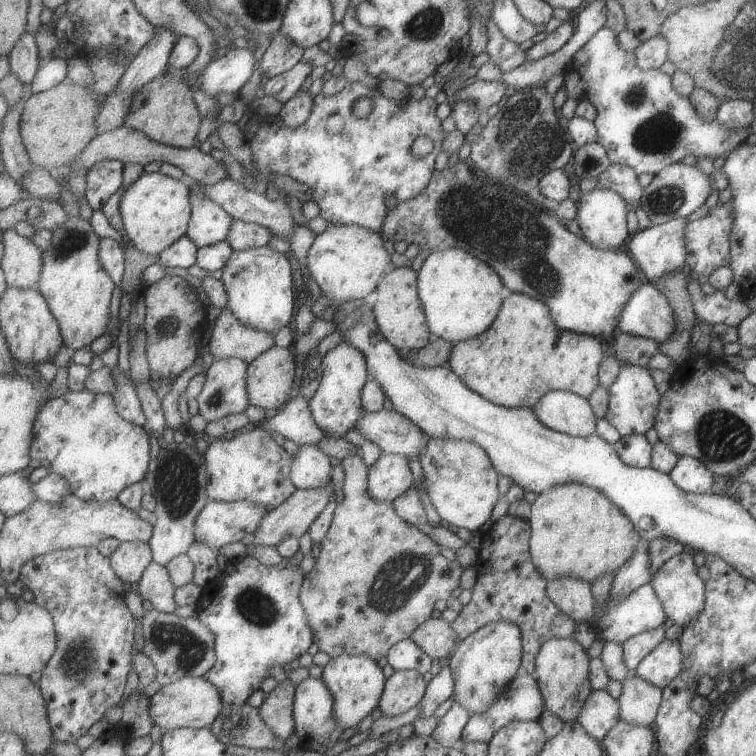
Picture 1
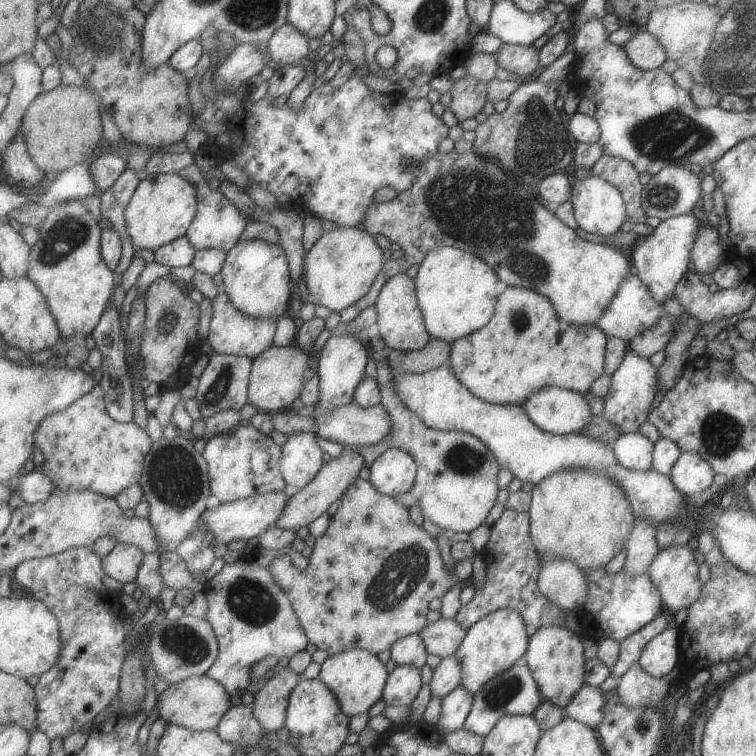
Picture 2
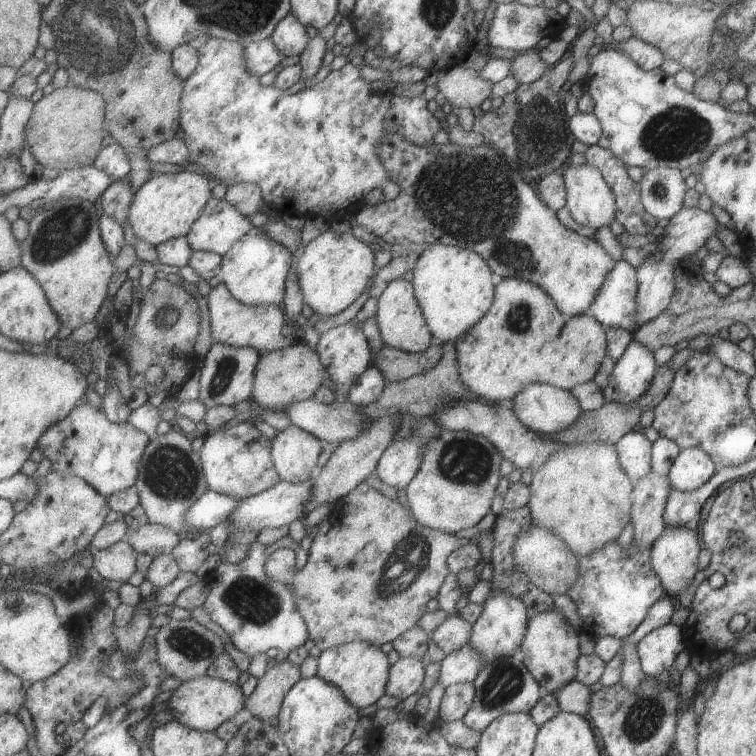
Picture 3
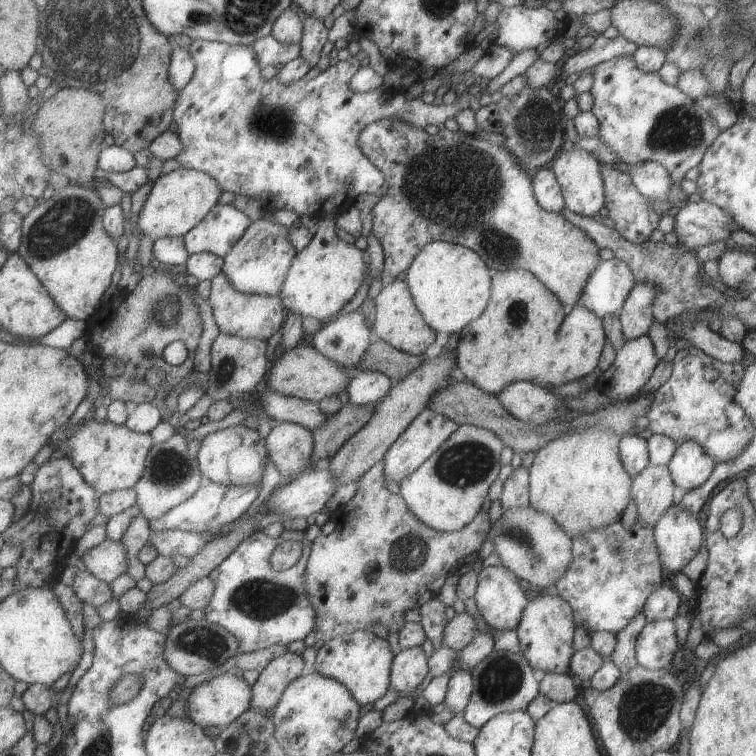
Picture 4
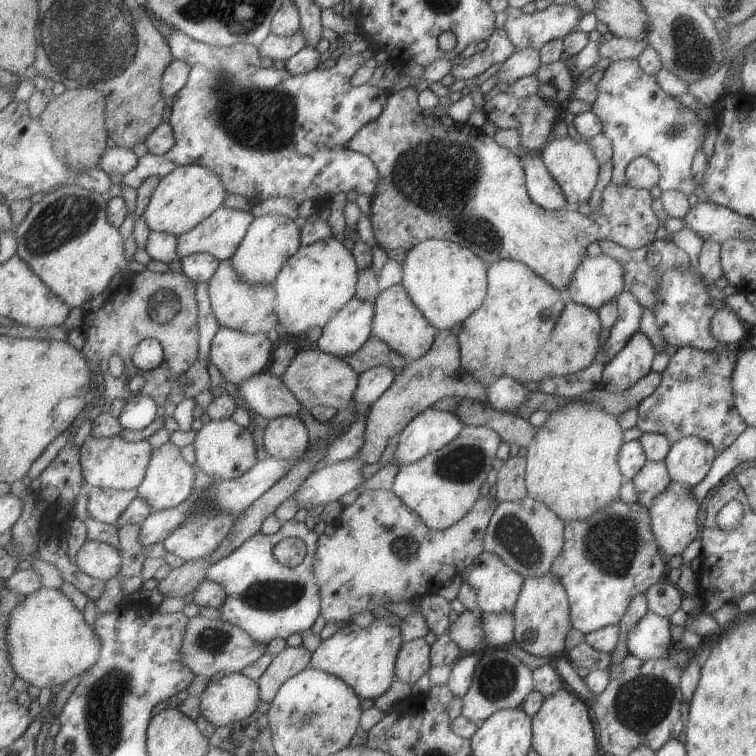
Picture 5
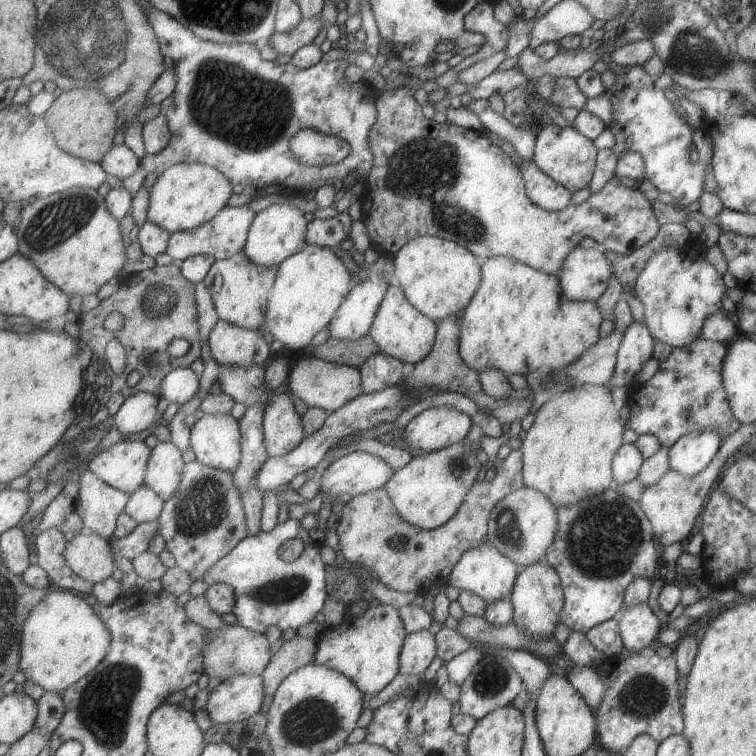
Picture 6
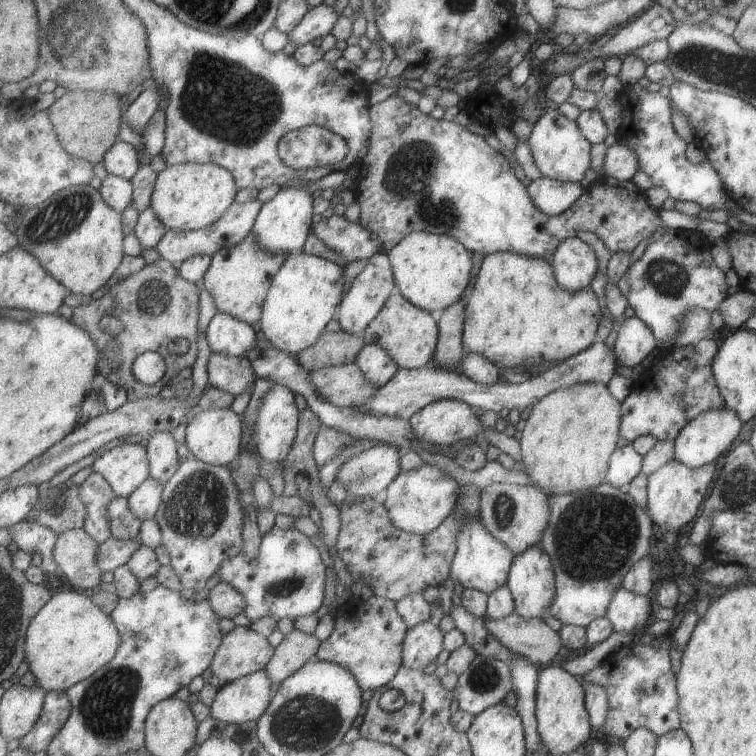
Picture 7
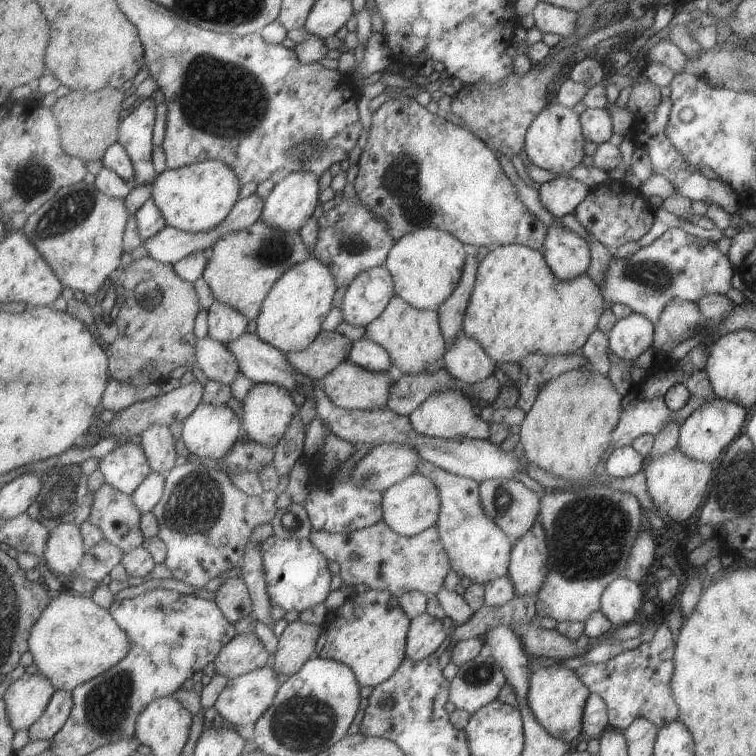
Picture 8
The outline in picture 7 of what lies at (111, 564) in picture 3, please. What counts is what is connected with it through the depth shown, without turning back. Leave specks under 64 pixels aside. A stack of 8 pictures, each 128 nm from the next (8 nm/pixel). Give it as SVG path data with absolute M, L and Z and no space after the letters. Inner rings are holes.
M85 529L59 534L54 554L67 586L88 593L100 587L103 570L99 568L99 546L101 543Z

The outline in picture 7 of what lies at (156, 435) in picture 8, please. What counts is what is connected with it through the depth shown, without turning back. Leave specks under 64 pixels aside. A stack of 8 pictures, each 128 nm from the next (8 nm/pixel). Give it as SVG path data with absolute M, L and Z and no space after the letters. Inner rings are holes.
M172 431L158 432L148 439L150 476L165 486L182 465L179 443L173 438Z

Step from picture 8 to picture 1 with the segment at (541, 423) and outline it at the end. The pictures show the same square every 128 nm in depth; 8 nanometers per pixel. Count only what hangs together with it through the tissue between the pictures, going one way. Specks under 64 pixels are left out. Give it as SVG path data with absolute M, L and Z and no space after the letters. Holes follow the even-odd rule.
M583 484L551 486L530 504L528 549L535 570L546 578L569 576L590 585L605 574L616 573L639 546L633 525L607 496Z

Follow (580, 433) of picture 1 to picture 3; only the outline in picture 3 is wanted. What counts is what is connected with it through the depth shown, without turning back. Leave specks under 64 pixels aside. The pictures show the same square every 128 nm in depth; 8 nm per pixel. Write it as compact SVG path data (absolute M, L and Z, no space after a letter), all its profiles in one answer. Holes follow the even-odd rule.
M543 383L520 389L513 398L512 410L523 426L543 435L571 426L581 414L579 404L569 390Z

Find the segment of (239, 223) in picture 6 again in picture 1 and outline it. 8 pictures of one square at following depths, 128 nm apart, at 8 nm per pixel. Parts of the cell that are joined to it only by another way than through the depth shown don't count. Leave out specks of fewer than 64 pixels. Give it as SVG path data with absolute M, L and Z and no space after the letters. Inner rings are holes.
M186 180L192 190L192 217L188 230L191 240L200 248L228 240L234 218L221 204L207 196L205 185Z

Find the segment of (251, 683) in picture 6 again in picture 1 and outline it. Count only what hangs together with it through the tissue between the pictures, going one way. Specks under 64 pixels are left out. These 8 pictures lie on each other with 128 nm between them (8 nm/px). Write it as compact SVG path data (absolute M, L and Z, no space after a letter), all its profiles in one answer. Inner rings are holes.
M185 677L173 684L161 686L150 699L154 724L165 731L183 727L192 729L209 727L217 720L225 705L219 687L202 677Z

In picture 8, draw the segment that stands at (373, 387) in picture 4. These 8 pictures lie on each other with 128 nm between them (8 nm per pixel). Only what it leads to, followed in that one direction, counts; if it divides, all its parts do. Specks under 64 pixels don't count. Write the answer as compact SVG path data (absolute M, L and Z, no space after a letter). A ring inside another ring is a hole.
M363 336L353 343L348 357L355 365L374 372L393 371L389 352Z

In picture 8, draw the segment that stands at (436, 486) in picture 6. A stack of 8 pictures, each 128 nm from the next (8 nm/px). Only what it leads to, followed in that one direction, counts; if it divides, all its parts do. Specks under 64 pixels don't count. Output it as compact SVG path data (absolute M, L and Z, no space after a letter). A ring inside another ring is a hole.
M411 474L382 492L382 520L391 530L404 537L413 537L437 522L440 501L437 490L421 474Z

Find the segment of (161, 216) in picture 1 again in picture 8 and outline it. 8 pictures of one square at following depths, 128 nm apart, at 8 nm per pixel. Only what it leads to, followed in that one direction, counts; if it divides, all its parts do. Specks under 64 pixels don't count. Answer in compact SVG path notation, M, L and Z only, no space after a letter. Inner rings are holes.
M210 159L179 169L166 169L153 184L152 198L162 211L166 224L194 234L217 229L242 198L242 180L233 167L219 160Z

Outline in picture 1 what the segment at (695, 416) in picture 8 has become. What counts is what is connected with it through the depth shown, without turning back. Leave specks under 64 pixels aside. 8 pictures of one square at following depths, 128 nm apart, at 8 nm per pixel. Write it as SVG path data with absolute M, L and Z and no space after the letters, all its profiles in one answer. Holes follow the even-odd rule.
M679 457L668 475L677 488L688 493L706 493L714 480L704 464L691 457Z

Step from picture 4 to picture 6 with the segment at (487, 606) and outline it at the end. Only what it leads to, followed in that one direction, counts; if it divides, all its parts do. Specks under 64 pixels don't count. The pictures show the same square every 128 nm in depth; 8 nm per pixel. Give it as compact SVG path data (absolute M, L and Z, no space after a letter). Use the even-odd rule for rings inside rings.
M485 538L477 548L470 548L463 552L463 556L453 566L453 570L447 578L447 585L455 586L459 590L471 591L487 604L495 602L495 600L510 598L518 571L518 566L513 564L507 556L503 556L499 550L495 550Z

